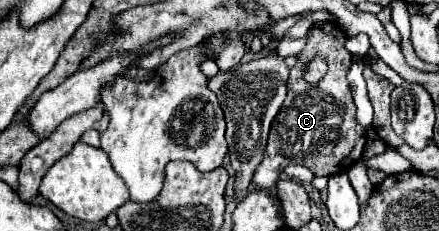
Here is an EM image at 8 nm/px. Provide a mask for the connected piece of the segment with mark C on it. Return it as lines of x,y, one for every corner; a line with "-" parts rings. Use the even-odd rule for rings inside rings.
326,22
324,26
314,26
314,28
308,30
304,52
300,52
296,56
296,64
290,68
288,96
286,96
286,100
282,104
282,110
274,118
274,126
270,128
266,154
264,154
260,166
254,172
254,182
256,182
258,188
268,190
270,194
276,194
278,176
282,174
282,170
288,164
304,164
308,170
314,172
314,176
332,176
336,172
346,172
348,170
350,164
342,164
342,160
346,160
354,148
356,148
356,160
362,156
364,144
366,144
366,130
362,126
358,126
358,122
354,118
354,102
350,98
350,86
348,86
348,80
346,80
346,74
348,74
348,70
352,66
352,54
344,48
344,42
346,42
346,34
342,32
342,28
338,24
-
314,54
324,54
324,58
328,62
328,74
318,84
310,86
302,78
302,64
306,64

